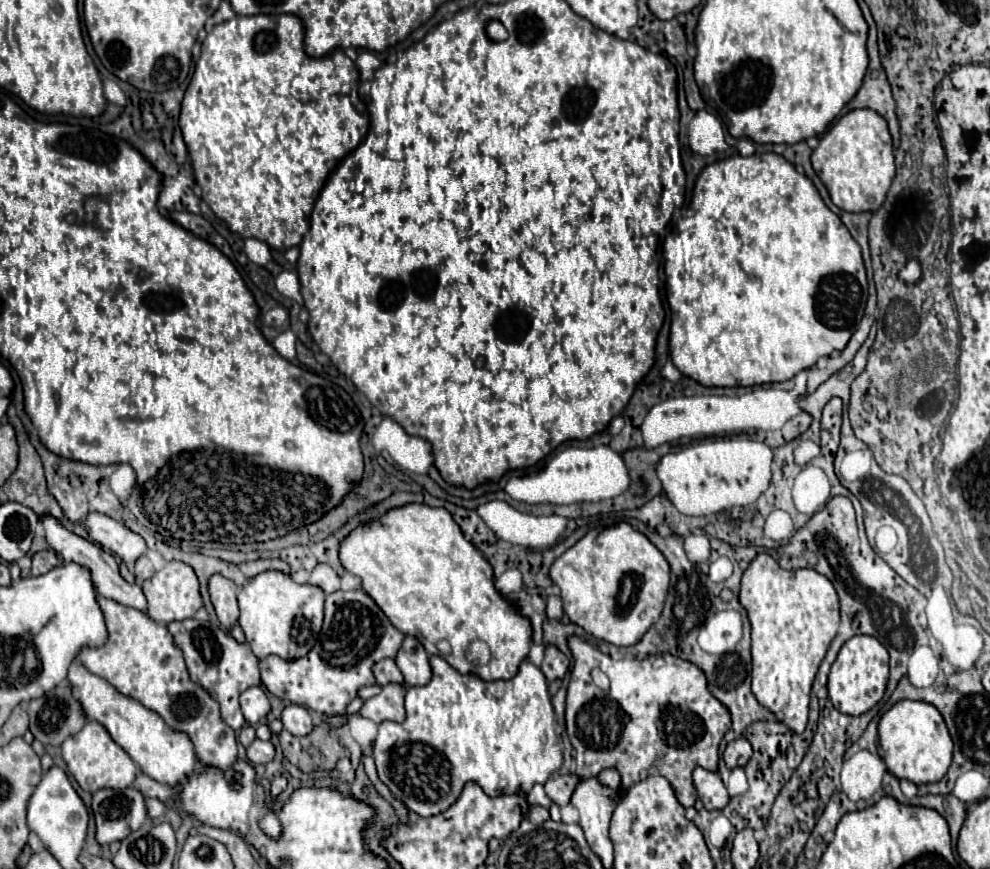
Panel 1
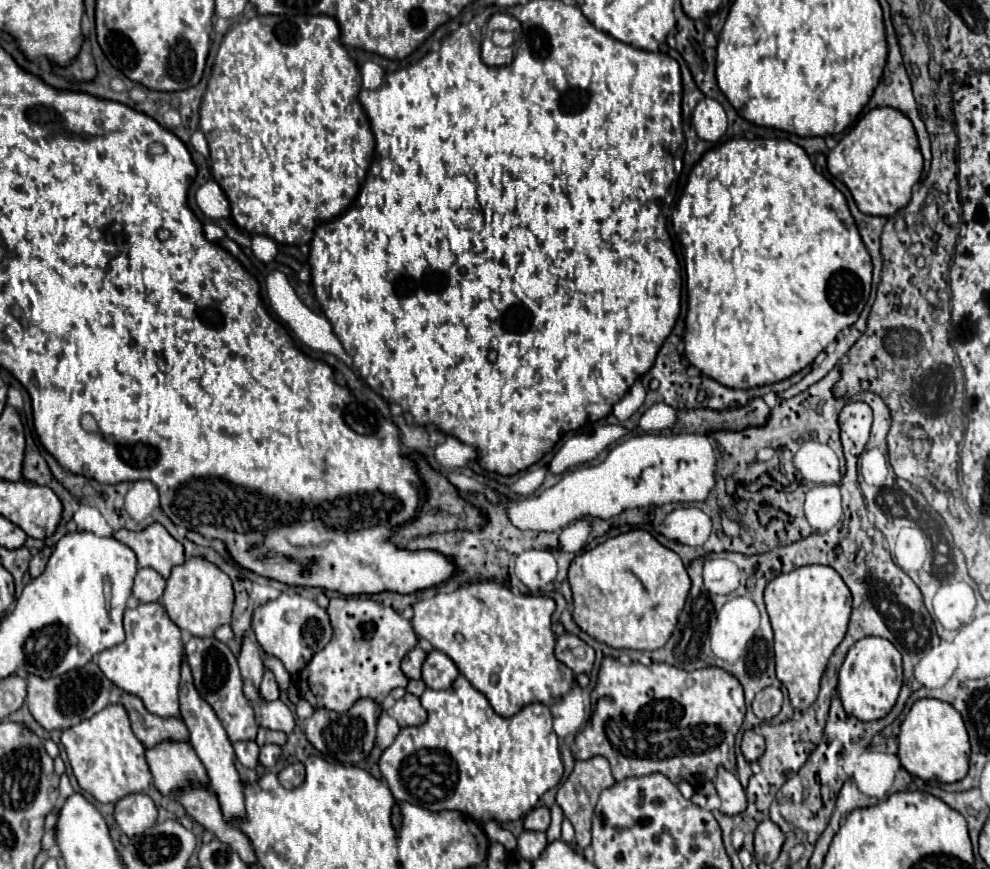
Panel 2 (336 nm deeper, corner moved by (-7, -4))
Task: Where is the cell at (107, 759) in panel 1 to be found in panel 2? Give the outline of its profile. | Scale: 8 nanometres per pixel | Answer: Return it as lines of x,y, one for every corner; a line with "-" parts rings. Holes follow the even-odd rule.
108,704
92,718
62,730
62,744
66,746
66,754
80,788
90,792
98,802
118,802
128,794
146,792
152,782
150,766
144,754
146,748
134,736
128,712
122,704

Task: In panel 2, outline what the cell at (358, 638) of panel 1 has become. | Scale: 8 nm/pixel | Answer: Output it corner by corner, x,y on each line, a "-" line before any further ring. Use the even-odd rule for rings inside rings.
332,598
328,616
334,628
330,644
314,654
298,676
298,692
314,708
346,712
358,698
372,698
378,704
398,686
406,688
408,678
400,668
402,656
418,642
412,624
396,610
376,604
370,598

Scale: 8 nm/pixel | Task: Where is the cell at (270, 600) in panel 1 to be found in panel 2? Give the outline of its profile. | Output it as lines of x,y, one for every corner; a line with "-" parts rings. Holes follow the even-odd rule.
282,592
276,600
270,600
254,610
252,630
264,652
282,660
284,668
292,676
296,676
312,660
312,656
320,652
332,638
332,626
326,610
312,600
302,598
300,594
286,592

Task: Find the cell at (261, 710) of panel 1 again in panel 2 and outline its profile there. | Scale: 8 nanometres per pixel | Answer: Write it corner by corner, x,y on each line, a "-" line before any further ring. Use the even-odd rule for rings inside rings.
270,670
264,672
264,678
262,678
262,684
260,684
260,692
266,700
278,700
280,696
280,690
278,690
278,684
274,680
274,674

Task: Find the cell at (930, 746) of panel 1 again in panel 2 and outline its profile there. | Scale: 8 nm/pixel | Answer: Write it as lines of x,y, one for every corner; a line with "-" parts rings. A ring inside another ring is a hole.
920,698
906,714
898,734
898,758
902,766
922,778
938,782
958,782
968,774
970,764
970,740
964,720
958,710
948,702
934,698

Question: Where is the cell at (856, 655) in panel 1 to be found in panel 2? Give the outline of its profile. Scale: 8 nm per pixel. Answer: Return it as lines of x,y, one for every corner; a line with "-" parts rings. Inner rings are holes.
866,636
858,640
846,654
846,660
840,668
838,694
844,704
844,710
856,716
862,722
884,718
898,700
902,688
902,656
896,646
878,636

